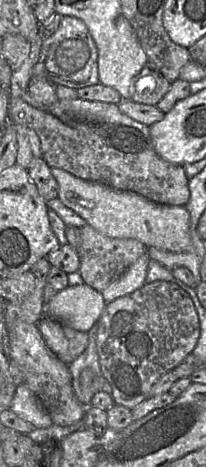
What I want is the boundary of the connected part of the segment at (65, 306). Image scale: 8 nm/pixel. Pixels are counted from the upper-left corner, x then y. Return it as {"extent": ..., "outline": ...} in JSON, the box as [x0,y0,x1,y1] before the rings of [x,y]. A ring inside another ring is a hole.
{"extent":[46,285,106,332],"outline":[[[68,285],[46,303],[46,313],[64,326],[88,332],[99,321],[106,304],[101,292],[89,285]]]}

